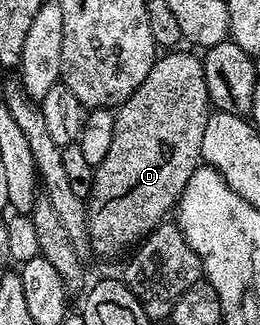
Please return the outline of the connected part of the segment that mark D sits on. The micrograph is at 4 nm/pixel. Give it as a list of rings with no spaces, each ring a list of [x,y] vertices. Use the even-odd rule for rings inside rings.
[[[175,48],[170,52],[164,53],[164,56],[156,57],[153,68],[149,68],[149,76],[145,76],[145,80],[141,80],[141,88],[137,88],[137,92],[133,92],[133,96],[129,96],[118,107],[115,114],[115,127],[113,128],[113,144],[109,144],[109,153],[105,156],[105,160],[100,166],[95,167],[95,179],[93,180],[91,195],[87,202],[87,235],[91,238],[91,249],[97,255],[99,254],[119,254],[126,246],[134,247],[147,237],[143,228],[156,230],[162,226],[167,214],[176,209],[179,205],[179,198],[185,192],[185,184],[189,180],[189,176],[193,176],[193,172],[201,165],[203,153],[201,152],[201,136],[205,136],[205,124],[207,117],[213,112],[211,101],[209,100],[209,92],[205,88],[205,68],[203,67],[203,59],[198,53],[186,54],[183,48]]]

